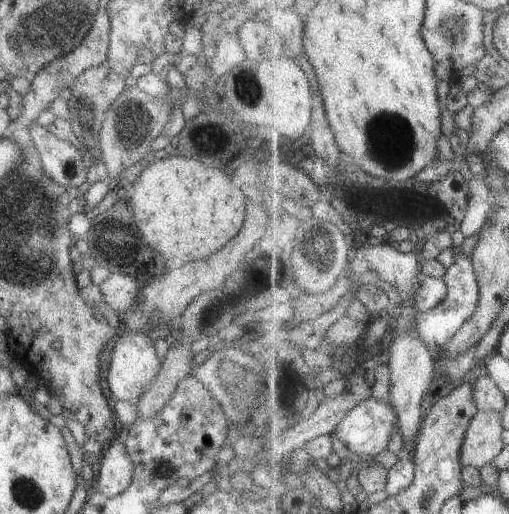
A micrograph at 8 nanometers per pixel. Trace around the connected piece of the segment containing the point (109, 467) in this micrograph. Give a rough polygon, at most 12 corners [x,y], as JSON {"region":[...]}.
{"region":[[122,439],[104,455],[93,490],[114,497],[135,465]]}

